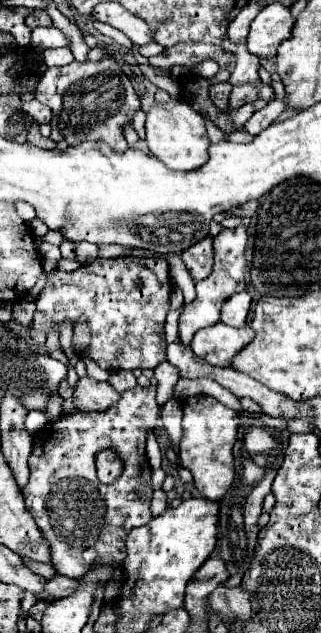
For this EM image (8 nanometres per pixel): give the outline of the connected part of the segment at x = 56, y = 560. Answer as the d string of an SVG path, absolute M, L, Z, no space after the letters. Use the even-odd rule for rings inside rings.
M150 384L146 388L142 386L136 386L132 390L126 390L122 392L122 398L108 410L108 412L74 412L72 416L62 416L54 422L48 422L40 432L36 432L32 438L34 438L34 450L32 450L32 456L30 456L30 480L28 484L24 486L22 494L24 494L24 500L26 500L26 508L28 512L32 514L32 518L36 520L42 536L48 540L50 544L50 556L52 556L52 566L56 568L58 574L64 574L64 576L82 576L84 572L88 572L88 568L92 568L92 564L98 564L100 560L112 560L116 566L122 564L124 560L124 552L126 552L126 536L132 528L136 526L142 526L142 524L148 524L148 520L152 518L152 512L150 512L150 500L152 500L152 486L150 486L150 464L148 464L148 458L146 458L146 438L148 438L148 430L152 430L154 426L158 426L160 422L160 408L156 404L156 386ZM104 448L114 448L116 452L120 452L122 460L124 460L124 474L114 482L114 484L102 484L96 476L96 464L94 464L94 456L104 450Z

